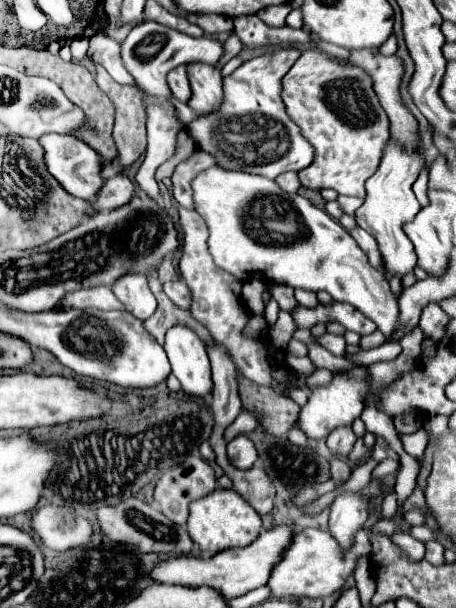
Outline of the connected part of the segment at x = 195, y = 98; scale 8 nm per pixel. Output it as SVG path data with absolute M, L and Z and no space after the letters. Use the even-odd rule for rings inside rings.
M192 63L188 65L188 81L192 89L188 105L196 115L208 115L220 109L224 101L220 69L204 63Z

